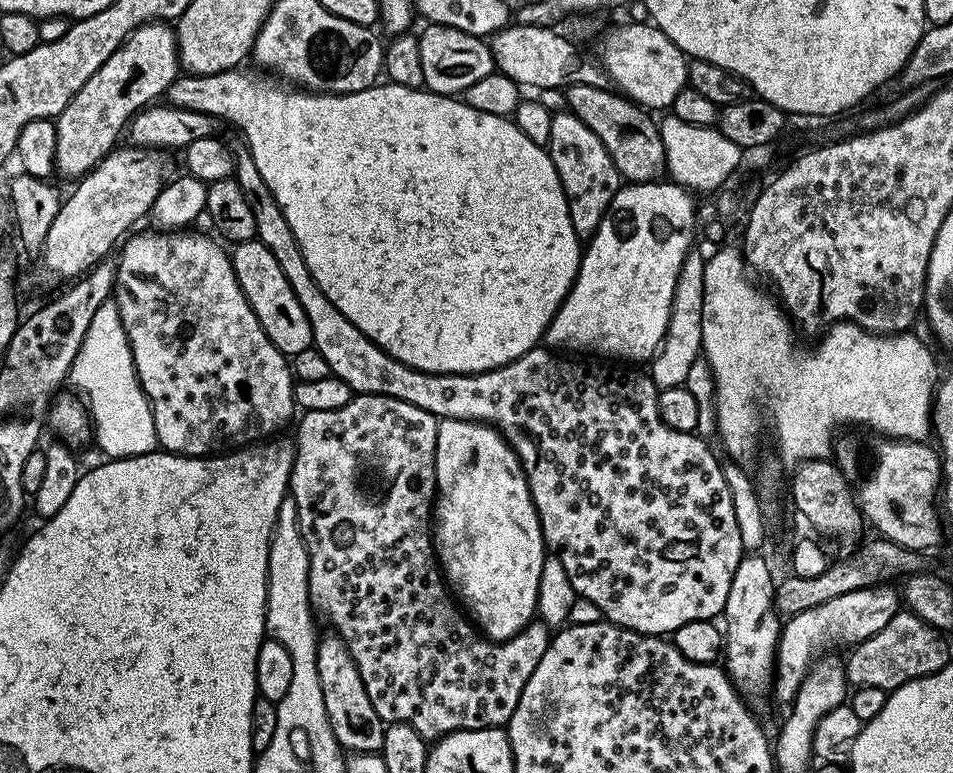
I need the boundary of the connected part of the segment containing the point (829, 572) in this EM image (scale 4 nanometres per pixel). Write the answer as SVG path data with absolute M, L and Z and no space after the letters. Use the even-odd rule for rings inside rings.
M875 538L861 552L848 556L845 560L829 563L828 568L818 578L798 578L785 575L784 581L774 588L774 607L781 617L797 616L802 610L814 610L814 606L822 606L822 602L830 602L830 598L838 598L838 594L850 594L850 590L871 588L873 584L892 582L895 576L907 577L913 572L925 571L925 553L906 550L894 542L883 538Z

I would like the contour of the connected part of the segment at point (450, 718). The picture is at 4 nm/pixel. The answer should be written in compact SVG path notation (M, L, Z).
M356 394L350 402L346 402L346 406L338 410L314 410L304 412L301 417L300 429L296 432L296 440L294 439L296 457L292 467L290 498L296 503L300 533L308 548L308 593L313 609L319 615L321 612L332 623L331 631L340 636L342 642L346 642L358 666L358 674L362 674L362 686L366 686L366 694L370 694L370 702L374 702L374 710L378 710L378 714L386 722L408 724L425 742L435 742L441 736L448 736L452 732L469 732L479 728L507 725L522 698L526 682L530 682L530 674L534 674L538 662L542 662L542 654L546 654L550 643L550 628L543 622L533 622L525 626L514 638L499 642L490 640L473 627L469 617L461 611L457 601L450 595L450 588L442 575L434 547L438 417L418 406L410 406L410 402L378 394Z

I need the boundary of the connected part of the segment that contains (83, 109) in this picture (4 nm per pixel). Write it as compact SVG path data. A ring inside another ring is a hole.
M153 22L143 24L141 28L135 28L132 35L120 45L106 62L102 62L100 69L95 72L88 81L70 98L70 102L55 117L54 123L57 132L57 150L55 171L64 176L79 178L91 172L109 152L117 147L116 139L120 131L129 127L130 121L137 112L149 107L153 102L165 95L168 87L175 84L176 77L181 71L180 56L176 52L176 34L167 23Z

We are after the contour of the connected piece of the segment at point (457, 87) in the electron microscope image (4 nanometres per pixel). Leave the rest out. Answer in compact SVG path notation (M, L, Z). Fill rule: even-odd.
M432 22L427 25L425 32L419 33L420 45L422 46L422 78L424 88L429 92L436 92L440 96L459 97L474 82L482 82L482 78L493 75L494 63L492 49L489 41L479 40L472 32L467 32L467 27L457 26L452 22Z

